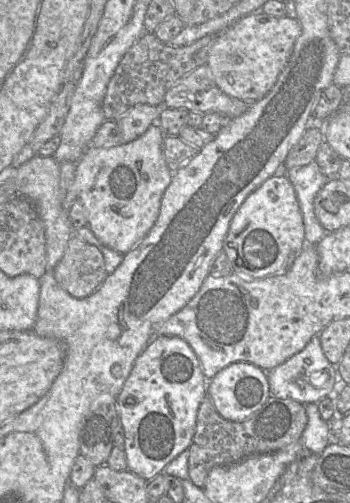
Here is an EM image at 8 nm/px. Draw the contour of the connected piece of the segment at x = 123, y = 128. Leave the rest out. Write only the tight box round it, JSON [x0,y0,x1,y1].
[116,104,159,143]

